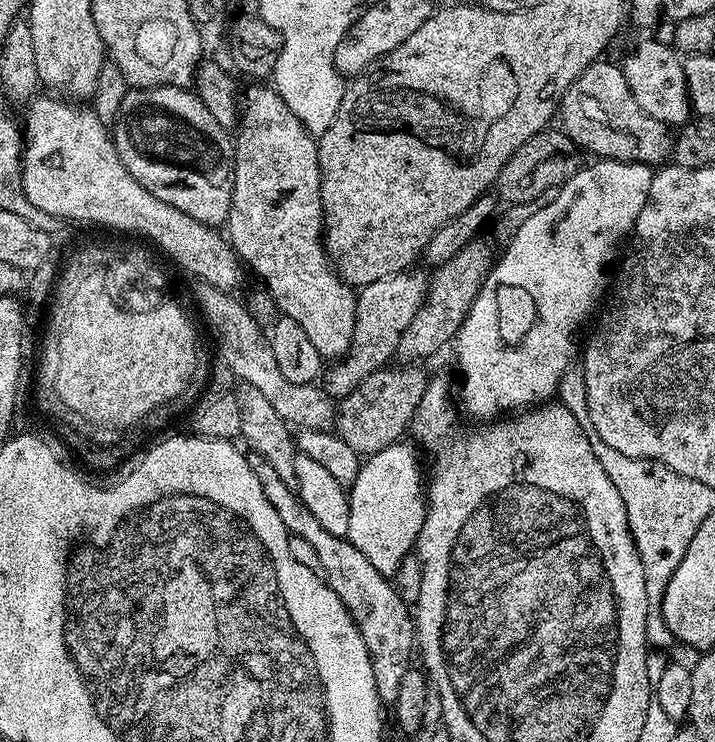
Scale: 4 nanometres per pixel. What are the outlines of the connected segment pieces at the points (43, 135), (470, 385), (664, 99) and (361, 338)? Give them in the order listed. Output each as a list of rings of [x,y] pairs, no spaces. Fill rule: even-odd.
[[[37,95],[27,105],[28,113],[24,116],[24,124],[22,122],[21,180],[28,201],[38,206],[38,210],[55,216],[60,222],[89,220],[92,224],[117,228],[120,231],[117,233],[120,234],[135,234],[151,242],[156,248],[160,247],[182,271],[198,276],[196,278],[199,281],[215,288],[235,289],[235,284],[240,280],[242,264],[227,235],[215,227],[198,222],[198,218],[190,218],[190,214],[182,214],[178,206],[170,206],[170,202],[154,198],[154,194],[150,194],[150,190],[146,190],[146,186],[142,186],[142,182],[138,182],[138,178],[134,178],[134,174],[126,170],[122,158],[118,158],[109,125],[102,123],[91,107],[79,106],[74,102],[61,102],[51,95],[48,96]]]
[[[603,158],[597,159],[595,162],[596,164],[588,164],[585,163],[580,169],[576,171],[576,173],[571,176],[567,182],[564,183],[557,191],[556,197],[554,198],[554,202],[550,202],[546,206],[542,206],[541,208],[537,208],[534,214],[530,214],[530,218],[526,218],[526,222],[522,222],[522,226],[518,226],[518,230],[514,235],[507,241],[508,244],[504,248],[504,253],[499,253],[498,259],[493,263],[492,269],[488,271],[488,276],[484,279],[484,285],[480,287],[480,293],[478,294],[478,298],[474,298],[474,302],[470,306],[470,310],[468,311],[468,317],[462,322],[462,326],[458,330],[458,334],[456,335],[454,341],[454,349],[456,348],[456,364],[460,367],[460,392],[458,388],[458,396],[464,399],[464,404],[468,407],[468,412],[472,416],[477,416],[477,421],[480,422],[488,422],[491,421],[493,418],[500,418],[503,417],[505,414],[516,414],[519,413],[521,410],[528,410],[531,409],[533,406],[539,406],[545,402],[551,401],[553,397],[557,395],[559,386],[560,386],[560,379],[562,378],[562,374],[565,370],[570,367],[573,367],[574,361],[572,360],[575,358],[577,359],[578,356],[578,344],[576,348],[576,339],[580,336],[580,331],[584,328],[584,323],[587,322],[588,319],[592,316],[592,311],[595,310],[596,307],[599,309],[601,307],[600,299],[604,296],[604,291],[609,291],[610,288],[610,272],[608,276],[608,267],[615,265],[618,260],[618,255],[616,256],[616,251],[620,248],[620,243],[625,243],[626,237],[635,229],[636,226],[636,219],[638,218],[638,214],[642,214],[642,206],[646,206],[646,198],[650,194],[650,182],[652,181],[652,174],[653,169],[649,167],[647,164],[627,164],[626,162],[622,162],[621,160],[605,160]]]
[[[660,40],[638,41],[636,49],[626,53],[624,60],[622,59],[624,77],[630,86],[630,94],[634,94],[634,102],[638,102],[638,106],[646,110],[650,118],[658,118],[658,122],[669,126],[683,126],[693,115],[684,61],[667,43],[665,44]]]
[[[416,271],[395,272],[393,276],[363,285],[356,292],[356,325],[348,355],[343,357],[342,362],[329,367],[332,369],[329,372],[327,369],[322,376],[322,387],[329,396],[349,396],[367,376],[385,367],[395,357],[398,338],[402,338],[406,326],[414,322],[414,314],[418,314],[428,293],[429,277]]]

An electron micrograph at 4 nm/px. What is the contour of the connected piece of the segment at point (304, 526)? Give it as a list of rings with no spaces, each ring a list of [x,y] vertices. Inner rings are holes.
[[[252,454],[248,456],[248,461],[250,470],[254,470],[258,483],[262,485],[262,491],[266,494],[270,506],[274,506],[278,518],[282,518],[286,530],[289,534],[306,538],[306,542],[310,542],[314,554],[318,554],[323,579],[332,587],[334,594],[338,594],[338,598],[352,616],[352,621],[358,626],[362,642],[366,642],[366,650],[370,654],[374,686],[378,690],[381,705],[395,705],[402,677],[413,663],[414,649],[418,644],[414,616],[409,605],[404,604],[402,598],[398,598],[391,579],[374,570],[374,562],[366,558],[361,545],[351,544],[351,539],[330,534],[313,514],[310,514],[310,510],[300,501],[297,490],[286,486],[286,482],[282,482],[282,478],[274,474],[274,466],[270,466],[266,458]]]

